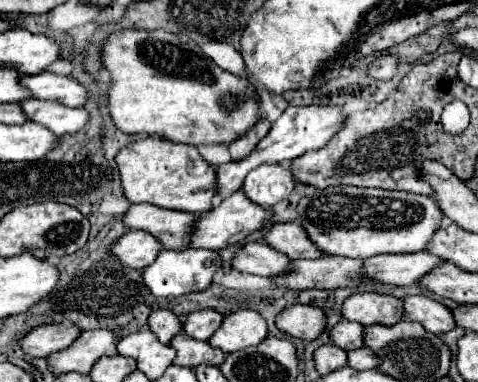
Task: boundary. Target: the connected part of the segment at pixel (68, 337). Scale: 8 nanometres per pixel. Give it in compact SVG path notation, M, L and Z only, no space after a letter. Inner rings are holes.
M72 324L38 326L20 340L20 348L28 356L40 358L40 356L48 356L52 352L68 348L78 338L78 334L80 330Z

